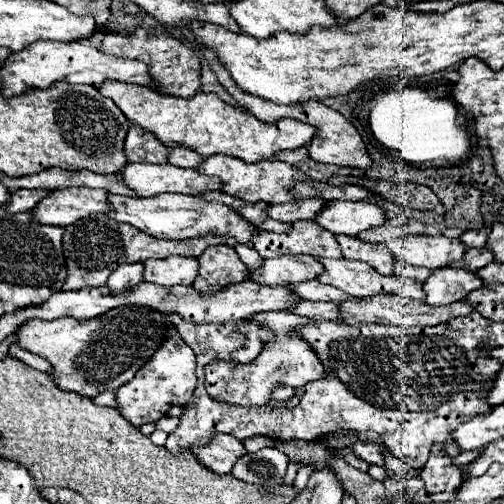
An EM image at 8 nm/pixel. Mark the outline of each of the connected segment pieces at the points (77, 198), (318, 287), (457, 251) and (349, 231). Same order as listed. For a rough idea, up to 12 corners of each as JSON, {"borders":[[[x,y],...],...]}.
{"borders":[[[49,192],[31,212],[39,224],[67,226],[107,212],[107,192]],[[319,280],[287,284],[305,300],[343,302],[353,298]],[[443,234],[387,242],[393,258],[431,270],[461,260],[465,246]],[[331,200],[313,220],[333,234],[357,236],[381,226],[369,202]]]}

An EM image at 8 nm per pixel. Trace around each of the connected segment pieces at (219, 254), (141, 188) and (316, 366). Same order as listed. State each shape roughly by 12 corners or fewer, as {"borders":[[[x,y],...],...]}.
{"borders":[[[231,246],[199,256],[197,292],[245,280],[247,266]],[[127,164],[137,196],[219,190],[213,176],[171,164]],[[255,314],[277,340],[249,364],[207,364],[210,396],[239,406],[279,386],[323,378],[317,354],[291,332],[309,318]]]}

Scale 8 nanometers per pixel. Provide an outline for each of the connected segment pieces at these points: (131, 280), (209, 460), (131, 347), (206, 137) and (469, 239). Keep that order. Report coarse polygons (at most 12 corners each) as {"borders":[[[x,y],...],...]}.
{"borders":[[[143,264],[119,266],[107,282],[111,294],[123,294],[143,282]],[[215,434],[191,452],[213,472],[229,474],[245,454],[237,438]],[[145,306],[89,320],[29,320],[17,344],[57,386],[117,392],[161,348]],[[103,82],[131,122],[165,146],[247,164],[317,136],[291,118],[265,124],[217,94],[185,100]],[[467,230],[459,240],[467,248],[483,248],[487,234]]]}

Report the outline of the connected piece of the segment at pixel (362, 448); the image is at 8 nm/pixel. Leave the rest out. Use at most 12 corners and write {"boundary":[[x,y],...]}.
{"boundary":[[355,442],[353,454],[369,464],[383,466],[381,446]]}

